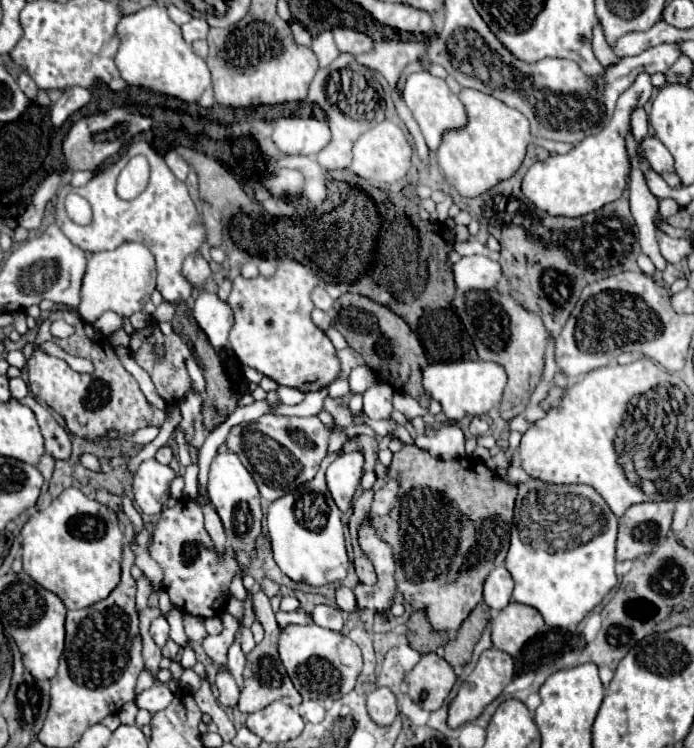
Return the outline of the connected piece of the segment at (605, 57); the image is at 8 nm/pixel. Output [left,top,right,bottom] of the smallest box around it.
[593,26,617,64]

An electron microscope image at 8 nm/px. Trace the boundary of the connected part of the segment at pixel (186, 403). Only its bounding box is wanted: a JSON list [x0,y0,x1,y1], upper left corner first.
[179,392,203,442]

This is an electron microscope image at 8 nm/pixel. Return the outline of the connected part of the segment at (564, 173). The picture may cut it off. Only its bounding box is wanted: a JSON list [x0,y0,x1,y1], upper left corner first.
[523,74,653,216]

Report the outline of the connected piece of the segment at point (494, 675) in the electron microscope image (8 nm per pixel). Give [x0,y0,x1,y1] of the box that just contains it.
[447,648,515,728]

